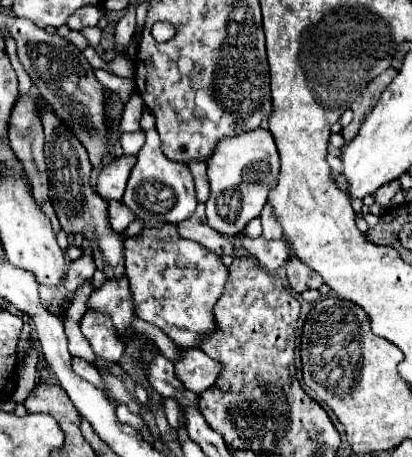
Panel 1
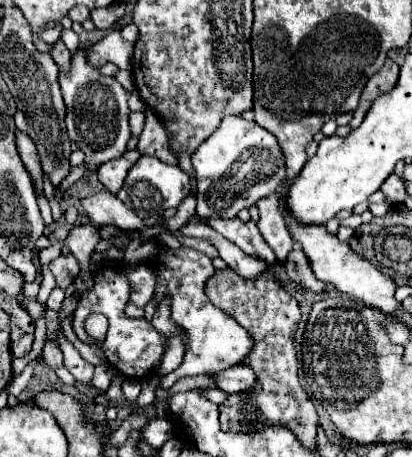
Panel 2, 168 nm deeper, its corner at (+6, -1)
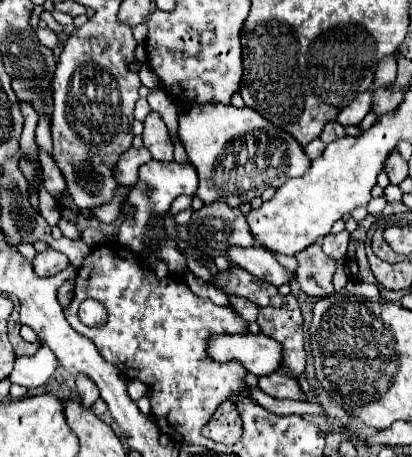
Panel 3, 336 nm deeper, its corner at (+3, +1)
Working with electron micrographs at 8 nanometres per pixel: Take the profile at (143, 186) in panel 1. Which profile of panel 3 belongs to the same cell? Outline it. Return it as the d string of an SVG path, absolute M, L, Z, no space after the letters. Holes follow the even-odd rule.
M151 160L147 164L143 164L139 168L139 180L135 182L135 186L129 190L127 194L127 206L133 208L133 216L129 216L123 224L121 224L121 232L119 232L119 244L123 246L133 246L133 252L137 254L137 248L143 248L143 234L145 228L151 220L151 216L155 214L165 214L171 208L171 202L181 196L181 194L189 194L193 196L197 190L197 172L193 168L193 164L177 164L177 162L157 162Z

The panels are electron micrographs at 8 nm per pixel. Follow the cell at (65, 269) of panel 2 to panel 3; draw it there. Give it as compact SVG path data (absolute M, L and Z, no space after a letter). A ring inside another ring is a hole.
M53 248L41 252L35 256L35 274L37 276L55 276L57 272L65 270L69 264L69 258L63 252L57 252Z

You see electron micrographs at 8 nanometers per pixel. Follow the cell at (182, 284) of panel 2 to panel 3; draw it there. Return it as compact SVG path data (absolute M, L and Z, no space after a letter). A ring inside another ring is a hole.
M219 334L207 344L207 356L215 362L239 360L255 376L271 374L281 366L281 346L265 334Z

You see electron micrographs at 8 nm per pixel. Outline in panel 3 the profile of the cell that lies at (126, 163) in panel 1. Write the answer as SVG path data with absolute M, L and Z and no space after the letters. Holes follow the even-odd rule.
M129 148L123 156L119 156L119 162L113 168L113 176L121 186L131 186L137 182L137 166L151 160L151 154L147 148Z

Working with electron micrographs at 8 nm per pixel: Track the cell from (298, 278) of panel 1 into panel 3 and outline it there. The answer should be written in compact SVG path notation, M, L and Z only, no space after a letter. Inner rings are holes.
M315 242L311 244L311 248L307 248L307 252L299 252L295 278L307 296L325 298L333 294L331 280L333 280L335 268L337 268L335 260L321 250L319 242Z

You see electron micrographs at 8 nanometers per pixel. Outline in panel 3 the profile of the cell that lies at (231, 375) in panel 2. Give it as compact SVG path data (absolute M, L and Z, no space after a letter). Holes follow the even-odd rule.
M271 372L271 376L259 376L259 388L273 398L289 398L289 400L307 400L299 382L285 372Z

